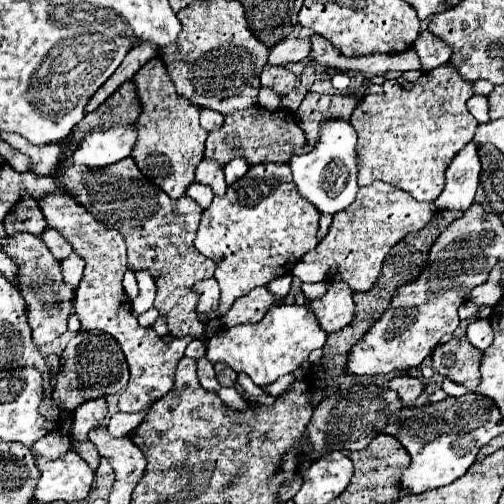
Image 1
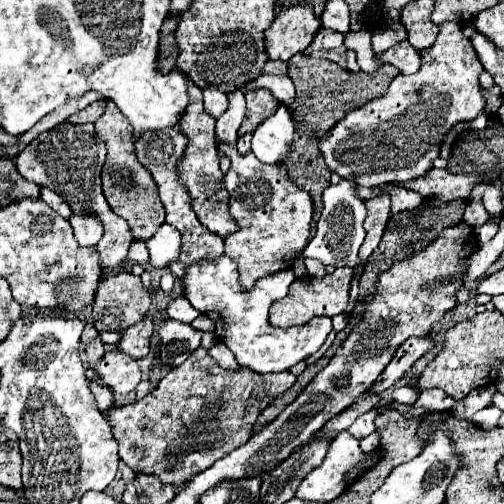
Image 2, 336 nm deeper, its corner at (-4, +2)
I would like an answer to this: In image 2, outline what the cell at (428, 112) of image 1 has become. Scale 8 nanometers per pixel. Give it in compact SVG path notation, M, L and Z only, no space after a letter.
M448 21L440 27L436 43L422 55L422 67L414 75L398 75L388 91L382 97L368 101L364 107L350 111L332 131L326 131L318 137L318 149L330 167L330 171L338 173L344 179L352 179L362 187L374 187L384 183L404 183L418 179L424 171L432 169L436 157L440 157L440 145L446 133L462 121L472 121L480 113L486 113L486 101L482 97L482 89L478 83L480 73L484 71L482 63L476 57L476 51L460 31L456 21Z

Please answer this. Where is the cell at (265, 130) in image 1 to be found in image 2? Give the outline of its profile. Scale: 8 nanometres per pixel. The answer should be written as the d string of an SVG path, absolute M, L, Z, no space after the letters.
M250 89L246 91L246 117L240 125L238 135L246 135L246 133L254 133L256 127L268 119L270 115L276 113L278 109L278 101L272 99L272 93L268 89Z

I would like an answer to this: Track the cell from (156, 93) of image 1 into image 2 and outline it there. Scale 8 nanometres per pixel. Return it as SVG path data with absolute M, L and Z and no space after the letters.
M188 81L188 99L190 103L178 123L180 131L188 139L188 147L184 149L184 155L180 157L180 163L178 163L178 179L190 191L192 209L200 219L200 223L206 225L210 231L218 233L220 237L226 237L232 231L236 231L236 223L228 213L228 191L224 189L224 175L220 173L220 167L218 167L220 155L218 155L216 135L214 135L216 119L204 111L202 91L192 81Z

